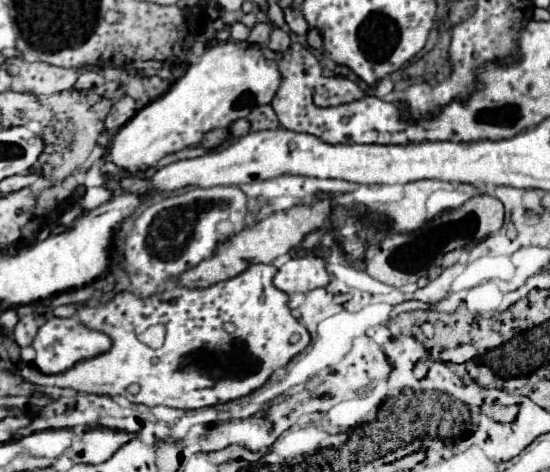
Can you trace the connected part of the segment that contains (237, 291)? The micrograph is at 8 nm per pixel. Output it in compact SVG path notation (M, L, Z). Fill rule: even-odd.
M251 264L239 276L213 284L209 288L189 290L177 286L161 294L153 294L149 298L137 298L133 292L119 292L113 300L109 300L103 306L95 306L95 308L83 306L79 312L81 322L93 330L109 334L113 340L113 348L107 354L101 354L91 360L83 360L75 364L71 370L57 376L45 376L35 366L25 362L21 362L19 372L31 384L73 388L77 392L89 392L89 394L111 394L111 396L119 394L133 404L143 404L143 406L161 404L179 410L215 406L215 404L223 404L247 396L249 392L263 386L269 380L269 376L275 370L283 368L295 354L305 350L305 346L311 340L307 328L291 316L291 310L287 308L287 294L273 286L271 280L275 272L277 268L271 264ZM153 324L163 324L167 330L165 344L159 350L151 350L137 340L137 336ZM133 386L139 388L137 394L131 392Z

